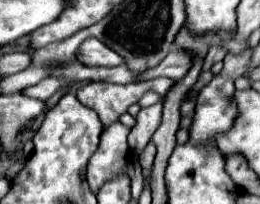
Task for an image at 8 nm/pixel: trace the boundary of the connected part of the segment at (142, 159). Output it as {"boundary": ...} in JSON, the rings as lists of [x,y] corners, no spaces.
{"boundary":[[[152,141],[147,144],[147,148],[139,154],[139,164],[141,164],[141,168],[143,168],[143,176],[147,178],[149,176],[149,170],[151,170],[151,166],[153,166],[153,158],[156,155],[156,147]]]}

